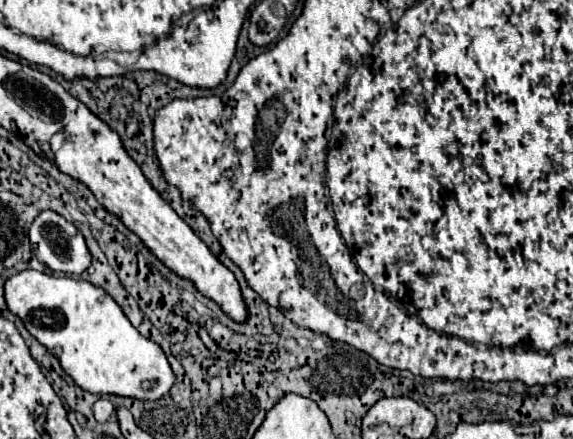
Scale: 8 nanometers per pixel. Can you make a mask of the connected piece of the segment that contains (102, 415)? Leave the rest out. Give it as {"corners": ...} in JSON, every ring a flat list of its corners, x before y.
{"corners":[[99,398,99,400,93,404,93,414,95,414,95,420,97,420,97,422,107,422,113,412,115,412,115,406,113,406,107,398]]}

